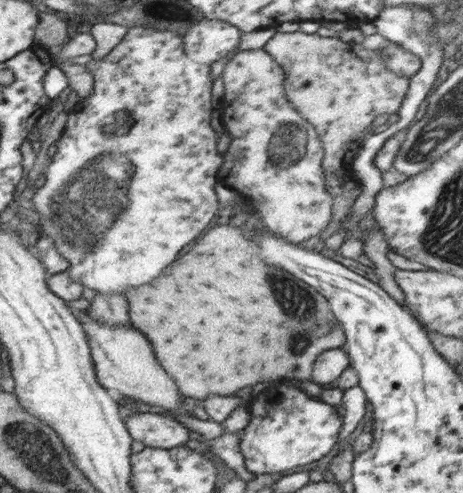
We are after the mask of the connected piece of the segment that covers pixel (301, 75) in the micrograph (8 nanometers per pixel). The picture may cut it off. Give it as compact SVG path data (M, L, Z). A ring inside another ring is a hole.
M300 30L295 31L295 33L275 33L274 37L271 37L269 41L264 45L264 50L282 67L285 76L283 87L284 93L287 97L287 101L291 101L293 103L293 107L309 121L309 123L313 123L314 128L317 130L318 138L321 140L323 149L324 149L324 158L322 161L322 166L325 171L341 171L341 169L345 169L349 163L353 161L353 158L357 155L358 149L362 146L362 143L366 140L365 135L371 135L373 130L368 131L367 127L373 123L375 117L379 117L379 115L393 114L398 111L401 106L401 103L405 100L407 93L409 91L410 78L403 77L402 75L397 75L392 71L389 71L384 65L384 59L380 57L380 50L375 51L369 48L365 48L364 46L360 46L360 44L351 43L351 42L343 42L339 38L333 37L320 37L317 33L308 35L302 33Z

